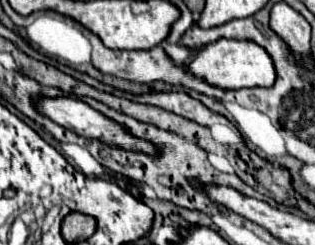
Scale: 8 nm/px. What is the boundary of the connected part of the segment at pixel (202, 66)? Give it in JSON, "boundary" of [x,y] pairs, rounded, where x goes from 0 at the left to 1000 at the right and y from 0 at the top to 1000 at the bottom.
{"boundary":[[[692,163],[679,180],[648,188],[629,204],[622,245],[597,261],[622,310],[648,318],[660,343],[711,359],[711,367],[756,367],[756,359],[857,359],[876,327],[876,278],[863,229],[800,163]]]}

